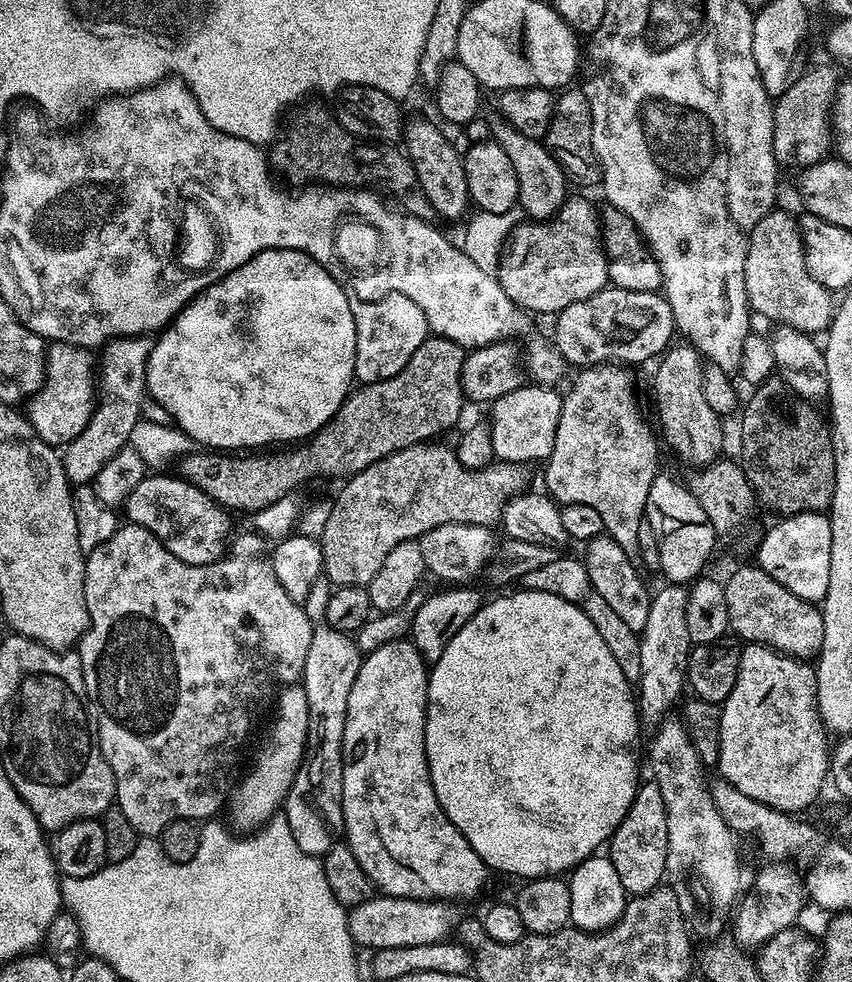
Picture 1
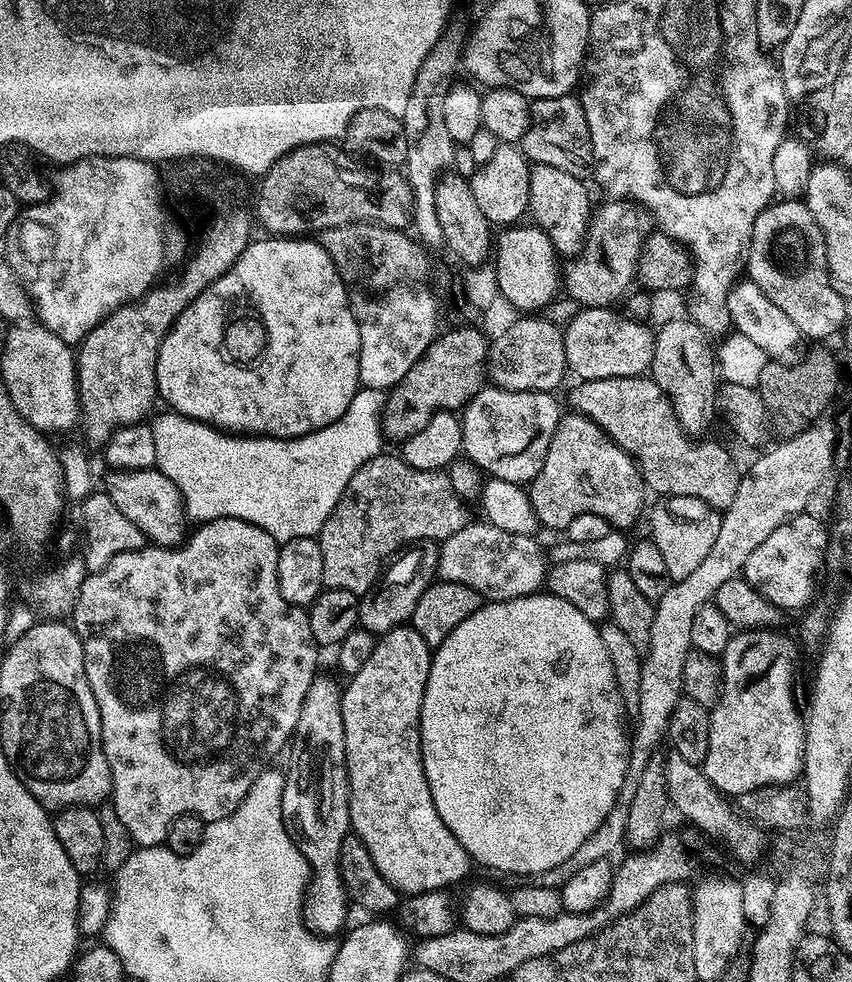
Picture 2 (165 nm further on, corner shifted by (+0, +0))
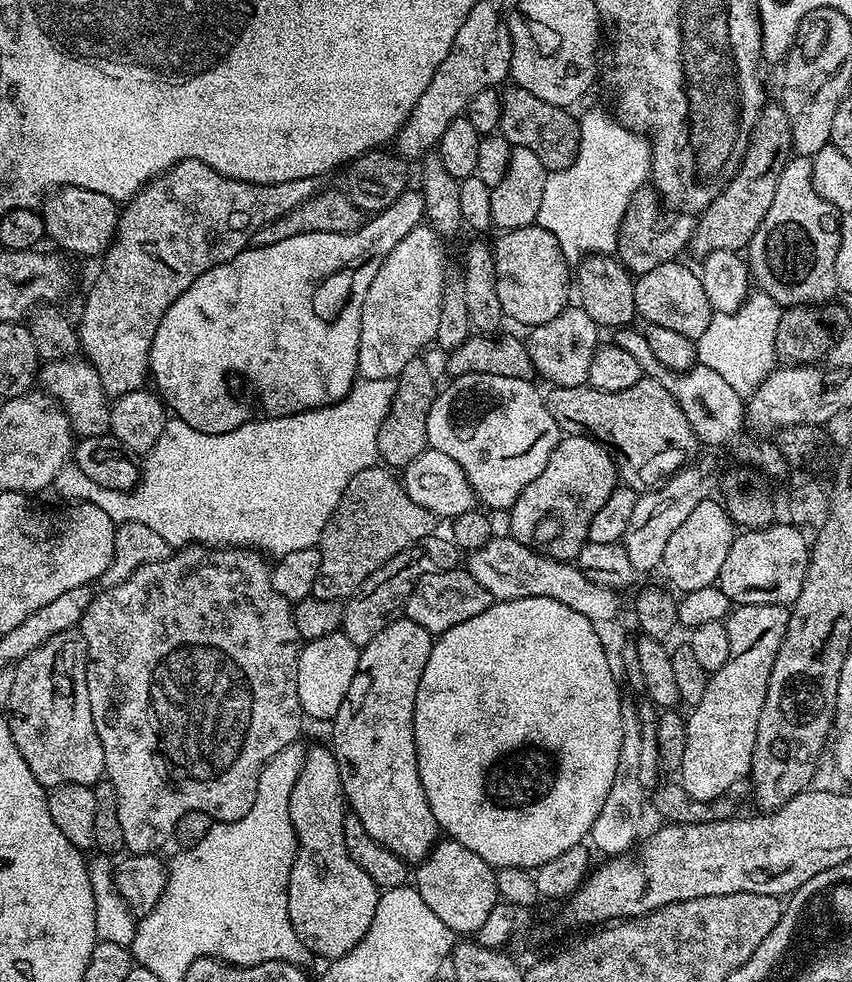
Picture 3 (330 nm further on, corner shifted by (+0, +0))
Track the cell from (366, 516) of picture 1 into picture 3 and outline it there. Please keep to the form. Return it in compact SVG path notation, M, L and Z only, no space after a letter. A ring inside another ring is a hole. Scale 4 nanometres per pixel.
M373 466L366 470L358 470L358 474L350 478L334 514L330 514L320 535L318 545L320 565L312 595L343 602L358 591L362 582L366 582L366 578L374 574L374 570L390 562L390 558L394 558L399 552L409 548L411 544L417 544L422 538L433 535L435 528L432 527L438 524L437 517L433 516L430 510L418 506L418 502L414 502L414 498L406 494L403 483L397 477L395 480L391 475L395 476L387 467Z

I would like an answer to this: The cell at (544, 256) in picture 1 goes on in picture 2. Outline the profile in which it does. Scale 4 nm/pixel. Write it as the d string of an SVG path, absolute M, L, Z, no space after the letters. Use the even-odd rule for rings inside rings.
M608 198L605 204L595 209L588 225L588 237L584 241L584 250L579 257L571 261L568 270L566 268L566 290L577 300L577 305L586 308L612 308L615 300L620 295L623 297L629 291L632 280L637 279L636 267L640 261L640 255L644 244L654 231L654 221L646 208L627 198Z

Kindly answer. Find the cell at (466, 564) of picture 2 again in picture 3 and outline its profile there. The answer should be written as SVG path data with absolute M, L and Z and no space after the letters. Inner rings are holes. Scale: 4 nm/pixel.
M508 534L493 535L492 540L486 542L486 546L467 553L466 571L474 578L474 582L486 586L486 590L490 590L490 594L497 601L535 596L554 598L554 602L562 602L562 606L578 610L578 614L593 622L608 620L616 612L617 593L613 589L589 578L575 563L552 560L528 548L522 542L512 539Z

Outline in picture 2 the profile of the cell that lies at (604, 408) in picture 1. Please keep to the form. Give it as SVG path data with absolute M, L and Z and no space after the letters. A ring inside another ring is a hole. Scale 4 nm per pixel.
M564 414L560 417L560 425L554 430L554 438L550 438L550 446L546 450L546 458L542 462L542 470L530 482L528 497L534 508L534 514L541 525L548 528L566 530L578 514L598 514L608 520L616 530L628 530L636 520L640 507L644 504L646 489L636 469L636 462L631 460L618 445L587 416Z

